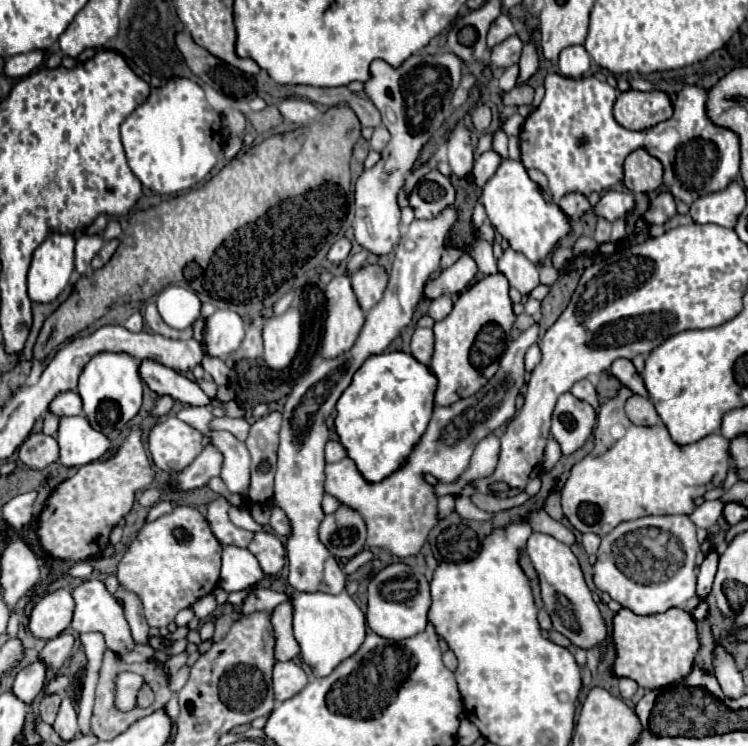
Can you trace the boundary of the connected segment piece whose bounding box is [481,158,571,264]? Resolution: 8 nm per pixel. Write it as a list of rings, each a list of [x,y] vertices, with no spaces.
[[[507,158],[499,164],[495,176],[483,188],[481,202],[495,230],[509,240],[515,252],[525,254],[535,264],[545,260],[553,252],[555,244],[571,232],[571,220],[567,214],[543,198],[539,184],[531,182],[525,166],[517,160]]]

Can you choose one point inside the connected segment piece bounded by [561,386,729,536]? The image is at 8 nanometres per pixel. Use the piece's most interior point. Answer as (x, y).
(634, 471)

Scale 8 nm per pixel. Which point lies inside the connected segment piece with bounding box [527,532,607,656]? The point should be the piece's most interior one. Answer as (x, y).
(566, 597)

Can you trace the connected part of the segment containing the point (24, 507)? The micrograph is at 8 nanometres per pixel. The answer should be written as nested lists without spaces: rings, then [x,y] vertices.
[[[37,492],[19,494],[13,500],[9,500],[3,506],[3,518],[11,528],[23,528],[33,518],[33,502],[37,498]]]

